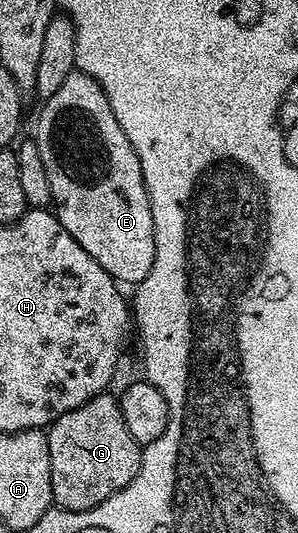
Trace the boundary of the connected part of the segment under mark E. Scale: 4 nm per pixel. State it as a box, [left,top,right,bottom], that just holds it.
[36,69,154,282]

